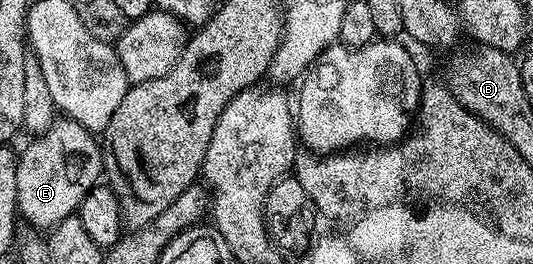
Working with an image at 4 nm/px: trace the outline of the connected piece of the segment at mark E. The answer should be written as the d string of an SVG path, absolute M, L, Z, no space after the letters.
M60 116L45 134L31 139L24 154L22 150L16 163L16 208L27 225L48 232L79 211L80 201L102 178L102 146L92 138L93 131Z

